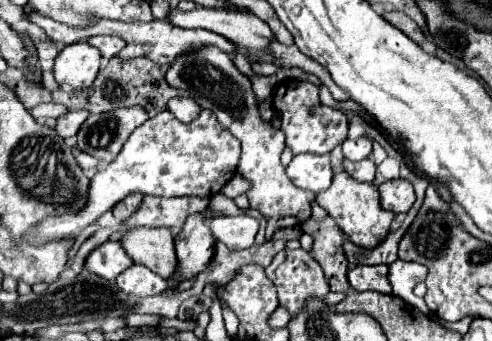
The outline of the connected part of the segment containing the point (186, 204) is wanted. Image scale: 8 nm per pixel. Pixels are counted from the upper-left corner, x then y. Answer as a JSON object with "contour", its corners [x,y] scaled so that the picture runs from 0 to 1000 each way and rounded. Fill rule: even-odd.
{"contour":[[[293,575],[285,610],[260,645],[252,645],[252,663],[260,669],[370,663],[386,628],[415,622],[423,598],[427,598],[427,581],[407,581],[407,575],[366,575],[366,581]]]}

